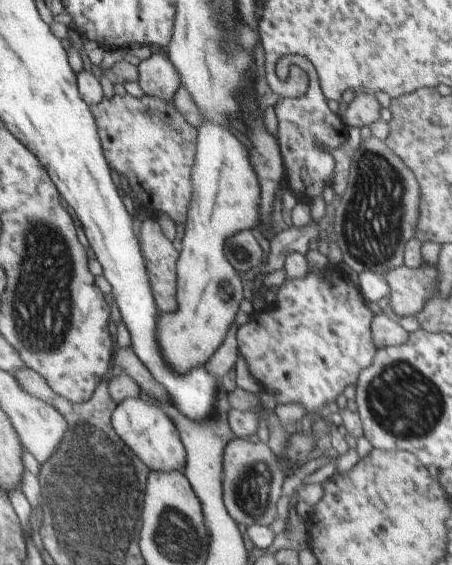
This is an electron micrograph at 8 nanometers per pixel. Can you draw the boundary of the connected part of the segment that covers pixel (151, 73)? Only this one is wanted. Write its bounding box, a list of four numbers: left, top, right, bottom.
[136,53,180,100]

